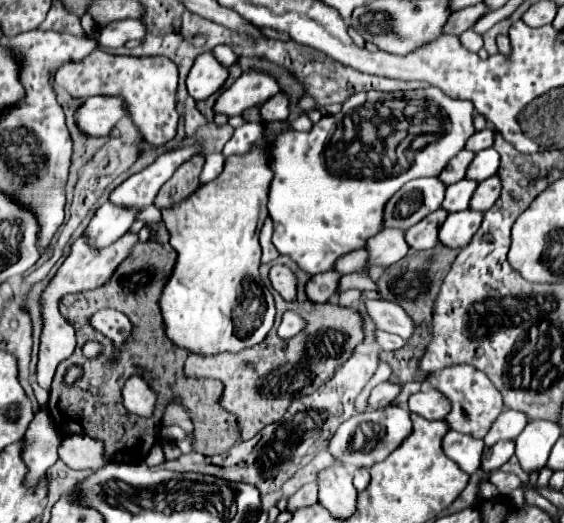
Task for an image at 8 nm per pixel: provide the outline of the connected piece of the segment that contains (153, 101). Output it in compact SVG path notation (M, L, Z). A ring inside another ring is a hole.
M94 50L86 60L68 62L56 72L56 84L68 90L74 98L90 96L124 96L128 114L134 124L140 128L142 138L150 144L166 144L174 138L178 128L176 112L176 88L178 88L178 70L174 62L162 56L134 58L134 56L114 56L104 50Z

